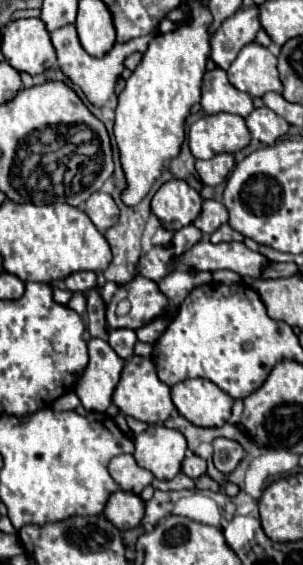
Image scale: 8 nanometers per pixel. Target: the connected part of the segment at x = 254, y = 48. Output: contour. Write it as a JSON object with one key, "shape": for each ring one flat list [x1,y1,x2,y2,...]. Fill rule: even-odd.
{"shape":[[247,44,227,70,229,82,249,96,263,96,267,92,283,92,277,72,277,58,261,44]]}

